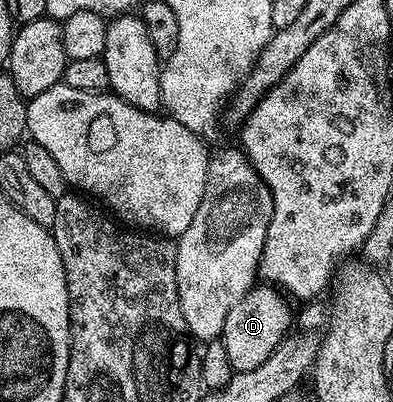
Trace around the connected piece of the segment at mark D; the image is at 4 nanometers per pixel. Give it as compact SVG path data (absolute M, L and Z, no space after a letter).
M257 284L246 292L235 308L231 308L231 312L227 312L219 341L223 348L227 348L227 360L231 360L234 372L251 372L251 368L259 368L259 364L263 364L263 360L275 352L295 322L294 311L289 311L288 304L282 291L269 284Z

